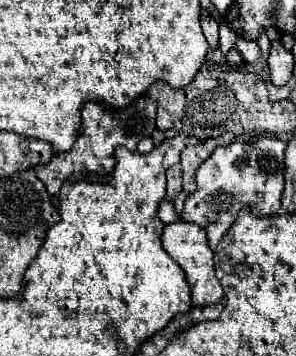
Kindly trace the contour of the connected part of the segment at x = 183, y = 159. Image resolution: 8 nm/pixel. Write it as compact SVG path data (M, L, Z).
M202 141L196 145L186 145L186 149L182 149L180 153L180 167L182 167L182 179L184 179L184 193L190 195L196 191L196 179L194 173L198 169L198 165L212 155L216 143L212 141Z

